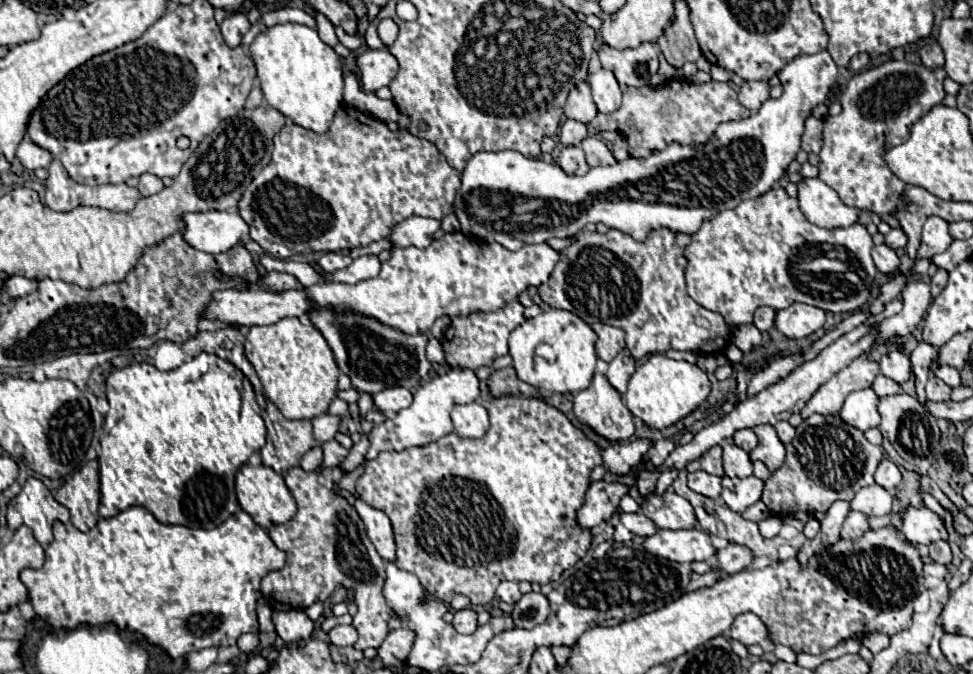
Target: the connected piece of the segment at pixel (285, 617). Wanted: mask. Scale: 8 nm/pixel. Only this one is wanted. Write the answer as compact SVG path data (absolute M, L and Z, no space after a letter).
M284 610L272 614L272 624L276 628L276 634L284 642L298 642L304 638L310 638L314 630L314 622L306 616L304 610Z

